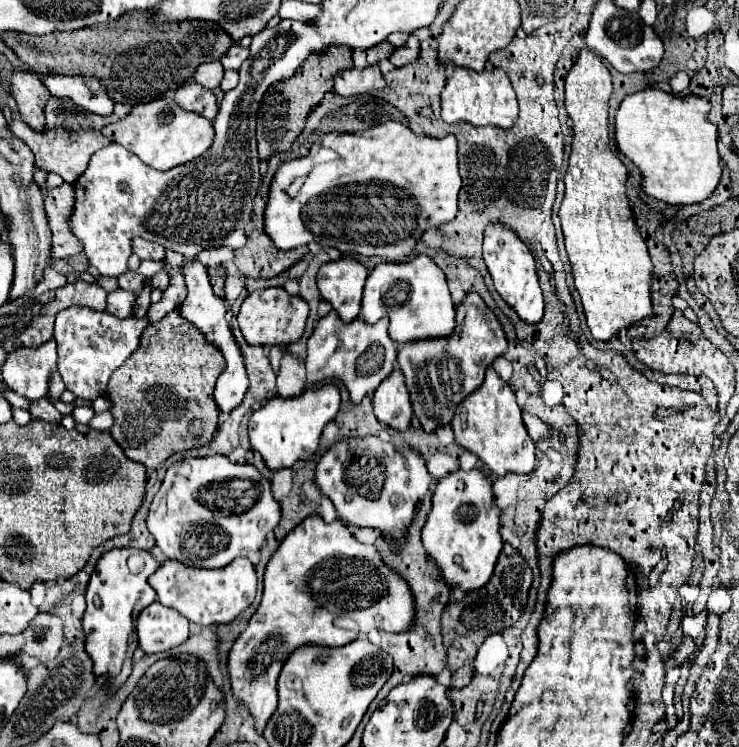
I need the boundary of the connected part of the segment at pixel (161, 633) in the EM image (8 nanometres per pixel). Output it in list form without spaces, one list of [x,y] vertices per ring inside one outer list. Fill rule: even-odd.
[[[159,601],[141,611],[137,619],[139,647],[145,653],[161,653],[181,645],[189,637],[189,621]]]

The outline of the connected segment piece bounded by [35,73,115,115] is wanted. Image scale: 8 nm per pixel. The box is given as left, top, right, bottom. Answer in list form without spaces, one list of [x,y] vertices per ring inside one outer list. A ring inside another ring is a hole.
[[[38,75],[41,83],[55,95],[55,97],[69,97],[85,111],[93,111],[97,115],[111,115],[115,101],[109,97],[107,87],[91,75]]]

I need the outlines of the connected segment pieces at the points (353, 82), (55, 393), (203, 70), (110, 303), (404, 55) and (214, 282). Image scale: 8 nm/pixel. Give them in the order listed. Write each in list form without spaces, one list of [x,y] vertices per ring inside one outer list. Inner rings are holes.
[[[369,65],[365,69],[347,69],[335,75],[335,93],[343,97],[367,93],[373,89],[383,89],[385,79],[377,65]]]
[[[55,369],[49,383],[49,396],[52,398],[59,398],[61,396],[61,389],[65,389],[65,384],[58,370]]]
[[[211,61],[211,63],[203,63],[201,67],[197,67],[197,71],[193,73],[193,81],[201,83],[207,89],[215,89],[219,87],[223,79],[223,67],[219,65],[219,61]]]
[[[117,289],[117,291],[109,293],[109,297],[107,297],[107,311],[115,317],[131,317],[133,315],[131,307],[133,307],[135,299],[137,299],[137,295],[129,295],[127,291]]]
[[[411,35],[405,45],[397,47],[397,49],[393,51],[393,55],[389,57],[389,61],[391,61],[395,67],[401,67],[401,65],[413,63],[413,61],[417,59],[417,55],[419,55],[419,41],[417,41],[417,37]]]
[[[211,265],[211,267],[207,267],[207,273],[209,273],[213,293],[217,293],[217,297],[225,299],[225,267],[223,265]]]

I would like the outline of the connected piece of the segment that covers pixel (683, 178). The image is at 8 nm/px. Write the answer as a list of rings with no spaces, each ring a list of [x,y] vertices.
[[[645,89],[623,99],[615,115],[615,139],[619,151],[631,159],[643,175],[643,191],[669,205],[691,205],[705,201],[719,185],[723,165],[717,151],[717,125],[707,119],[709,99],[697,95],[677,97],[659,89]]]

